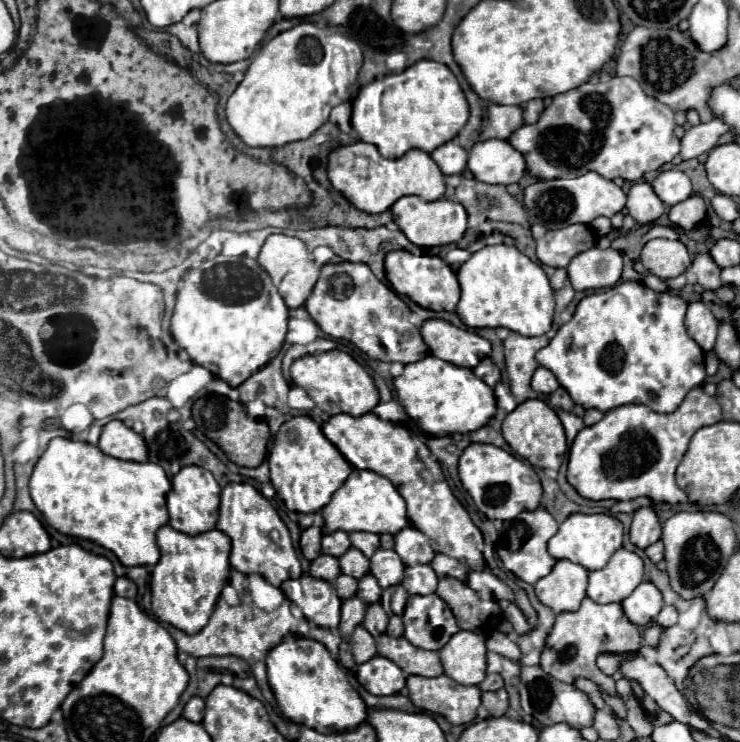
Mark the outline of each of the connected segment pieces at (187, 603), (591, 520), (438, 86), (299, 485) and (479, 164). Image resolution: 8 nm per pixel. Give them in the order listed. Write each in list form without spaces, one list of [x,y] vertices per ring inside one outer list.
[[[166,524],[156,532],[156,540],[160,546],[160,560],[154,566],[150,580],[152,612],[158,620],[172,624],[186,634],[196,634],[208,624],[214,604],[228,582],[230,538],[220,530],[188,536]]]
[[[572,514],[568,516],[558,532],[548,540],[548,554],[556,560],[570,560],[586,570],[600,570],[608,564],[610,556],[622,546],[624,528],[622,522],[608,514]]]
[[[420,60],[400,74],[372,80],[360,88],[352,104],[352,128],[362,142],[378,144],[384,158],[400,158],[412,148],[430,154],[440,144],[450,142],[468,116],[468,102],[456,76],[434,60]]]
[[[294,416],[284,422],[274,436],[274,446],[268,456],[270,464],[270,480],[280,500],[284,500],[286,508],[292,512],[318,512],[324,508],[332,494],[344,484],[350,476],[352,466],[344,460],[344,456],[336,450],[332,442],[328,442],[320,430],[320,424],[310,416]]]
[[[486,140],[472,146],[468,170],[480,182],[508,186],[522,178],[526,166],[522,154],[506,140]]]

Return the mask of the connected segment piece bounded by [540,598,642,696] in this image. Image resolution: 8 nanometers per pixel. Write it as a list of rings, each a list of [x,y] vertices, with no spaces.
[[[584,598],[580,610],[562,612],[556,616],[556,622],[546,638],[540,656],[540,668],[564,684],[572,684],[576,678],[588,678],[600,688],[604,688],[610,696],[614,696],[616,694],[614,678],[600,672],[600,668],[596,666],[598,654],[604,652],[632,654],[638,652],[640,646],[642,646],[642,634],[638,626],[634,626],[626,618],[620,604],[596,604],[590,598]]]

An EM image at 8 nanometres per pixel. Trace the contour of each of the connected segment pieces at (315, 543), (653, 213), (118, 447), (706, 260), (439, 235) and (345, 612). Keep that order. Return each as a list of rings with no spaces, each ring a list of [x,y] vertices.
[[[310,526],[302,532],[300,550],[306,560],[312,562],[312,560],[316,560],[316,556],[320,556],[320,540],[322,540],[322,530],[316,526]]]
[[[636,182],[630,192],[628,192],[628,214],[638,222],[638,224],[652,224],[658,220],[666,206],[664,202],[654,194],[652,186],[648,182]]]
[[[120,420],[108,422],[102,430],[100,450],[108,456],[120,458],[120,460],[132,460],[132,462],[146,462],[148,460],[148,450],[146,442],[140,434],[124,426]]]
[[[698,254],[696,260],[692,262],[690,270],[696,274],[698,284],[704,290],[712,290],[714,292],[714,290],[718,290],[722,286],[722,282],[720,282],[720,268],[710,258],[710,254]]]
[[[402,196],[390,212],[394,214],[394,222],[400,226],[400,230],[406,234],[406,238],[420,248],[432,248],[446,246],[458,242],[466,228],[468,228],[468,214],[460,202],[452,202],[446,198],[440,198],[436,202],[424,202],[418,196]]]
[[[354,596],[342,602],[342,620],[340,620],[340,636],[348,638],[358,624],[362,624],[366,612],[366,604]]]

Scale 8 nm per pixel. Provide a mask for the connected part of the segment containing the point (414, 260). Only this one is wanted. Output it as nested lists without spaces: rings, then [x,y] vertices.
[[[394,250],[386,256],[384,268],[386,268],[386,280],[390,282],[394,292],[408,296],[412,302],[428,310],[436,312],[456,310],[460,300],[460,286],[456,274],[438,256],[414,256],[408,250]]]

